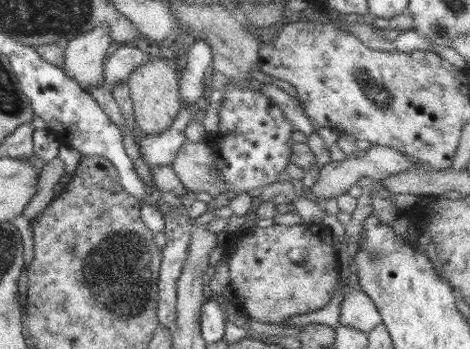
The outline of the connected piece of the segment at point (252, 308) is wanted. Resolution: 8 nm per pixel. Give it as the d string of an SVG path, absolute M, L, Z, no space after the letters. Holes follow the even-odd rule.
M304 222L293 226L273 224L268 227L236 229L230 235L225 232L220 244L224 247L223 256L228 256L229 283L238 301L236 304L249 314L251 320L279 324L293 315L310 314L325 308L331 301L336 284L339 282L336 249L332 242L331 231L323 223ZM307 226L313 233L309 237L309 267L307 263L301 265L301 261L295 263L295 259L291 257L291 251L299 251L299 255L301 253L307 255Z

